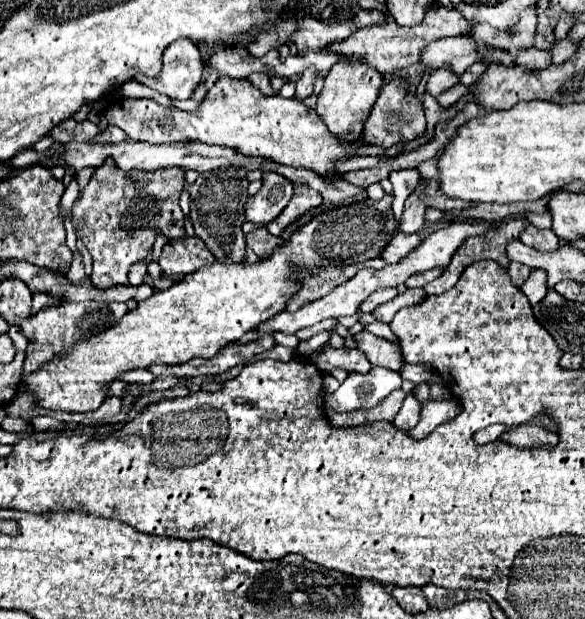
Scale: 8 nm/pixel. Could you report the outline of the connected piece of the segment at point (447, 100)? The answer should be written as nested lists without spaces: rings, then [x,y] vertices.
[[[475,83],[467,86],[459,84],[441,94],[437,101],[442,107],[447,108],[457,102],[463,95],[469,94],[475,87]]]

